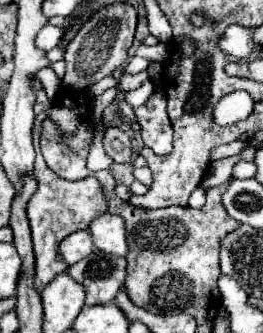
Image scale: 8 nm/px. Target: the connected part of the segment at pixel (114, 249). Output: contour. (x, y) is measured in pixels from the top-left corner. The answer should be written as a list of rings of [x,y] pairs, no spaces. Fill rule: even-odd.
[[[101,214],[91,222],[87,230],[91,232],[91,238],[97,250],[103,250],[107,254],[119,254],[119,256],[127,254],[123,218],[113,214]]]

